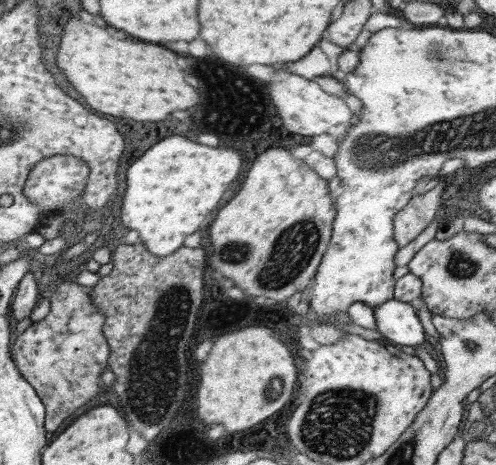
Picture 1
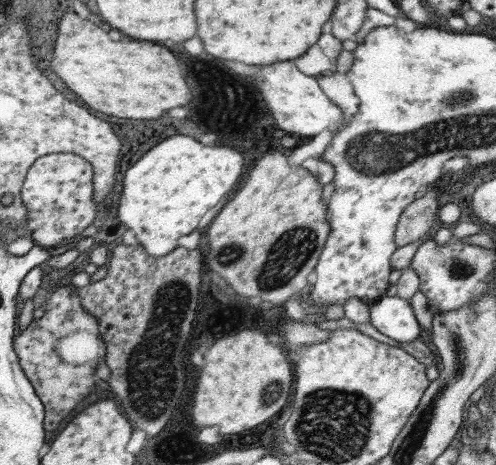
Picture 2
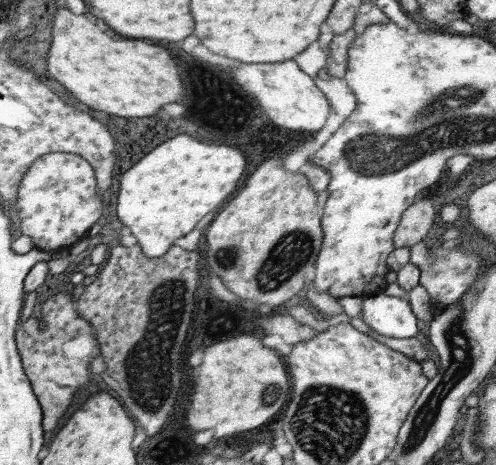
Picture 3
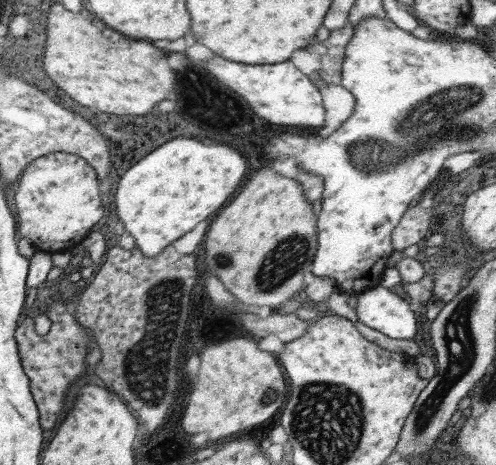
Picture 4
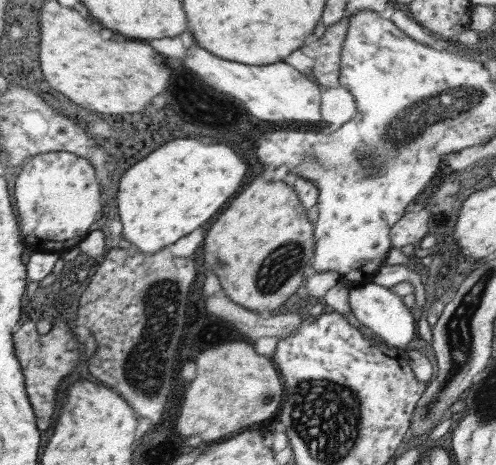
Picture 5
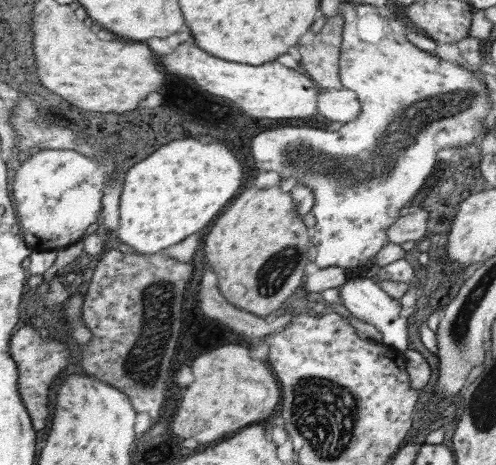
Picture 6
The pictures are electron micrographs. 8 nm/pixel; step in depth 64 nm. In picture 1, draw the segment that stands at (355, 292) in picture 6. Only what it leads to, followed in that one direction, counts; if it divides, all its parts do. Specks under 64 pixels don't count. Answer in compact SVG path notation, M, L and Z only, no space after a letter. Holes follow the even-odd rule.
M389 300L377 306L373 312L377 332L389 340L393 346L421 346L423 344L423 328L417 320L417 310L405 302Z

